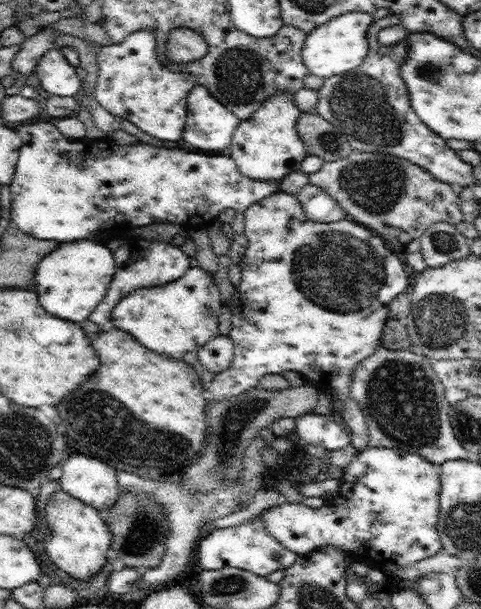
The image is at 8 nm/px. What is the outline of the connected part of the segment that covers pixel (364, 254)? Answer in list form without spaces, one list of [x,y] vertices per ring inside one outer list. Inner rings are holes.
[[[277,191],[259,202],[251,204],[246,211],[244,211],[245,217],[245,231],[244,234],[247,237],[249,246],[245,251],[245,257],[241,260],[240,268],[242,272],[241,281],[235,286],[236,290],[232,297],[227,301],[229,303],[229,309],[231,309],[231,338],[233,344],[235,344],[235,350],[233,353],[233,361],[231,361],[231,367],[215,374],[213,381],[207,384],[209,390],[205,390],[205,398],[207,402],[223,402],[223,400],[231,400],[233,396],[239,396],[250,388],[255,388],[258,385],[260,378],[267,374],[282,374],[287,370],[294,370],[298,374],[301,374],[305,378],[306,382],[325,382],[327,386],[331,386],[331,398],[332,400],[339,400],[343,402],[343,419],[351,428],[350,445],[356,448],[358,451],[362,451],[367,448],[367,442],[369,442],[369,431],[367,431],[367,421],[364,416],[361,406],[356,402],[355,398],[351,396],[351,375],[353,375],[353,369],[357,367],[357,364],[361,360],[375,353],[375,347],[379,347],[382,344],[381,337],[383,336],[383,329],[385,329],[385,323],[388,321],[389,303],[395,297],[401,294],[403,291],[408,290],[411,287],[411,278],[409,278],[409,268],[406,262],[401,261],[395,253],[390,249],[381,235],[375,234],[369,227],[365,227],[361,223],[353,221],[351,218],[341,219],[332,223],[320,223],[315,222],[307,218],[307,215],[301,208],[298,198],[295,195],[289,194],[285,191]]]

